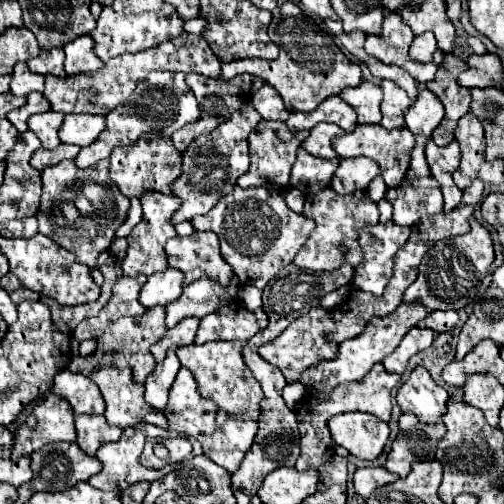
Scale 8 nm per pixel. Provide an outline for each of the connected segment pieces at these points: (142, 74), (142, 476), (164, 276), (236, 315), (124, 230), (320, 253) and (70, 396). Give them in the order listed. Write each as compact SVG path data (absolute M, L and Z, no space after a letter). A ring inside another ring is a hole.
M180 34L168 42L162 42L160 46L154 46L152 50L142 50L136 54L120 54L112 58L112 62L106 62L98 72L94 74L76 74L76 76L66 76L66 78L56 78L52 74L46 76L46 88L44 88L44 98L50 102L54 112L62 114L108 114L116 106L124 104L130 100L134 94L138 82L142 82L150 72L198 72L210 78L218 78L220 74L220 60L214 56L210 50L208 42L202 36L194 34Z
M126 428L118 442L102 444L96 452L96 458L102 462L100 474L88 480L90 486L98 490L120 492L140 480L160 480L168 474L168 466L162 470L148 470L140 466L138 456L144 448L146 434L140 428Z
M166 268L160 274L148 276L146 284L140 290L140 304L144 308L168 306L182 294L182 274L180 270Z
M234 302L234 306L222 306L200 320L196 342L204 344L210 340L248 340L256 332L264 330L266 324L268 316L262 308L250 312L242 302Z
M131 197L126 220L123 222L122 226L118 228L118 232L116 232L114 238L126 238L132 231L132 228L142 220L142 216L143 211L139 198Z
M324 188L318 194L306 196L302 214L312 218L316 222L316 228L308 238L308 242L302 246L302 250L296 254L294 264L308 270L331 272L344 263L357 267L362 262L362 246L358 244L358 232L366 226L376 226L380 210L378 210L378 204L370 200L368 192L340 196L334 190ZM342 248L346 248L348 254L342 252Z
M62 370L54 378L52 392L58 394L60 398L66 398L76 416L78 414L90 414L90 416L104 414L106 406L104 406L98 386L90 378L84 378L82 374L72 374L70 370Z

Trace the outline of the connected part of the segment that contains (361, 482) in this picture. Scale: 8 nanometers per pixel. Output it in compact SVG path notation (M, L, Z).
M358 468L354 472L354 490L362 498L370 498L380 482L394 482L398 480L396 474L388 472L386 468Z

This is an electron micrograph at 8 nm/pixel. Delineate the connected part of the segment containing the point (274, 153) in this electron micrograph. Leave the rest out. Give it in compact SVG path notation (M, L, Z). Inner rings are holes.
M260 120L258 126L252 130L248 136L250 144L250 168L244 176L238 178L240 188L250 188L250 186L264 186L270 190L284 190L290 182L290 170L292 162L296 162L296 152L300 148L302 136L292 134L284 122L274 122L274 120Z

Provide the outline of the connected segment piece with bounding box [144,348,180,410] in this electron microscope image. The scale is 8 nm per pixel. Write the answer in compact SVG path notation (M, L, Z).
M172 348L172 350L168 350L166 360L162 364L156 364L154 372L148 376L148 380L144 384L146 386L144 398L152 408L164 410L164 406L168 402L168 390L174 382L178 368L180 368L180 362L176 358L176 348Z

